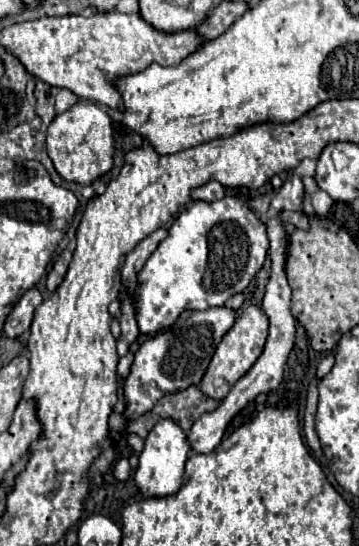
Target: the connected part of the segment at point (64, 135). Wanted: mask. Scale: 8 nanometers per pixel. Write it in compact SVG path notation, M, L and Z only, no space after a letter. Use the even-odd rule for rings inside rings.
M75 104L67 112L53 118L47 130L47 152L57 174L67 182L89 186L95 178L113 166L113 126L111 118L99 104Z

